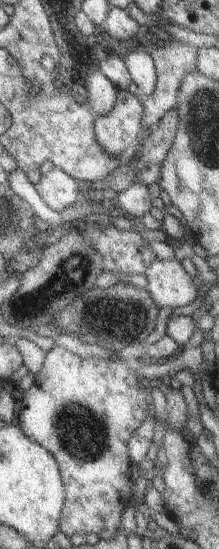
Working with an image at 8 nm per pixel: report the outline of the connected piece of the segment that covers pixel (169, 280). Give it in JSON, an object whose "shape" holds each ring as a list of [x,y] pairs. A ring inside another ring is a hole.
{"shape":[[[156,258],[145,273],[145,289],[160,309],[188,305],[200,296],[201,288],[196,288],[192,276],[182,267],[181,261],[175,258]]]}

